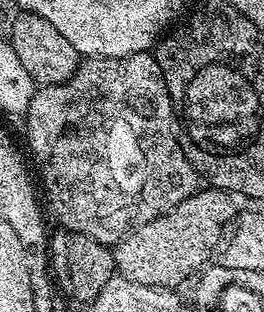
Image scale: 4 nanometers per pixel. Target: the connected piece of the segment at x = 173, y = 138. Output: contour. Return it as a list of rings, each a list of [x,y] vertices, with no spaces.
[[[143,53],[128,57],[112,57],[111,59],[83,58],[78,64],[76,73],[67,83],[57,83],[51,87],[39,86],[35,90],[31,103],[25,111],[24,120],[26,120],[26,139],[30,142],[30,151],[34,154],[35,161],[38,162],[39,173],[42,174],[41,190],[43,192],[46,190],[46,199],[50,202],[55,217],[62,222],[59,224],[65,230],[84,233],[107,245],[117,245],[126,236],[132,234],[137,227],[168,213],[176,205],[180,205],[180,201],[184,201],[189,195],[193,195],[195,191],[199,190],[200,176],[188,161],[182,148],[180,120],[175,112],[172,97],[166,88],[166,81],[162,76],[160,65],[154,60],[153,54]]]

